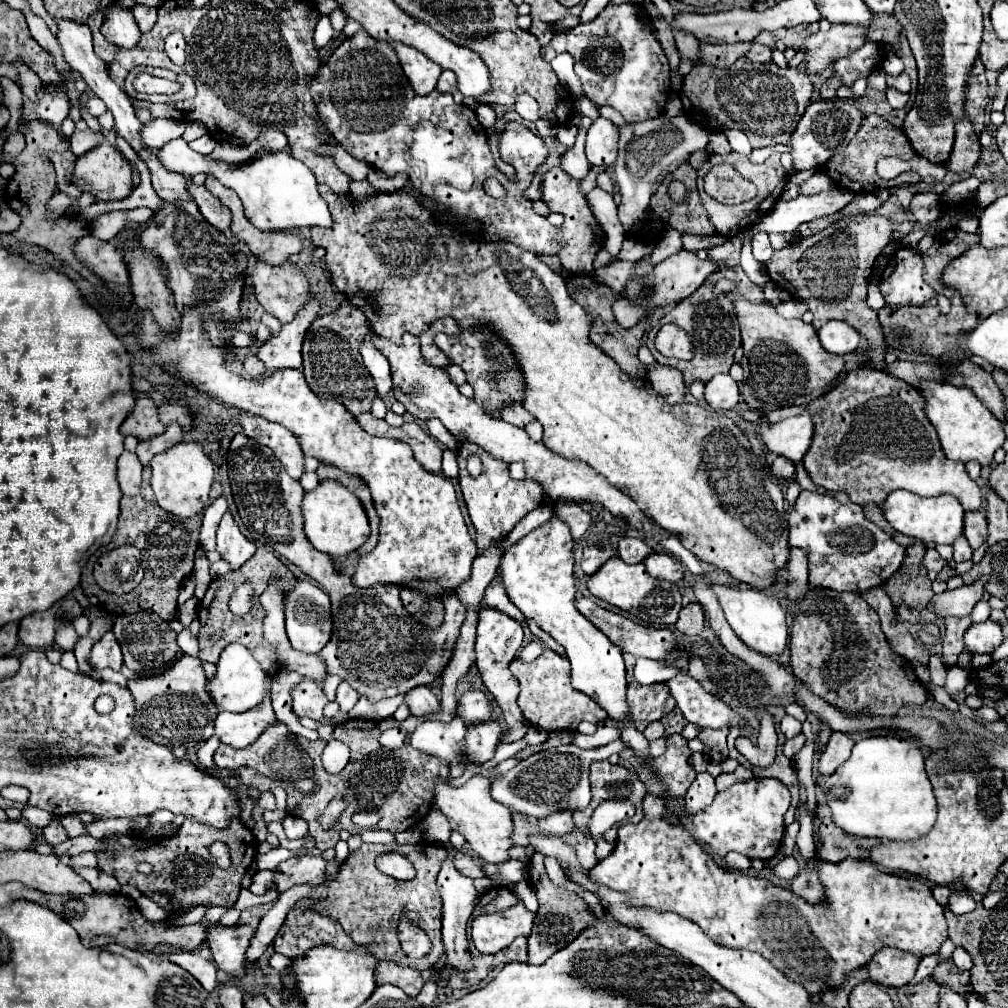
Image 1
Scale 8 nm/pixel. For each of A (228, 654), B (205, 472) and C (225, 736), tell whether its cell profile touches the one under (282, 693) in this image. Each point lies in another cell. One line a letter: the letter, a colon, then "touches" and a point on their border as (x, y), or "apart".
A: touches (271, 684)
B: apart
C: touches (273, 709)

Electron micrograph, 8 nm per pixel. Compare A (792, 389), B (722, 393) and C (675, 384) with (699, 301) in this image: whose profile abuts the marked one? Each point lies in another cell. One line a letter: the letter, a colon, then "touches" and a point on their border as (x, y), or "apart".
A: touches (736, 315)
B: touches (717, 374)
C: touches (676, 368)

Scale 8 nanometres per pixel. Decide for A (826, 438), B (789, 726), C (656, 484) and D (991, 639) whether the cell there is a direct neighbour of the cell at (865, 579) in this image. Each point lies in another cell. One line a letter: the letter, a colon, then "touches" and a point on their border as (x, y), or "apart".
A: touches (856, 503)
B: apart
C: touches (788, 530)
D: apart

